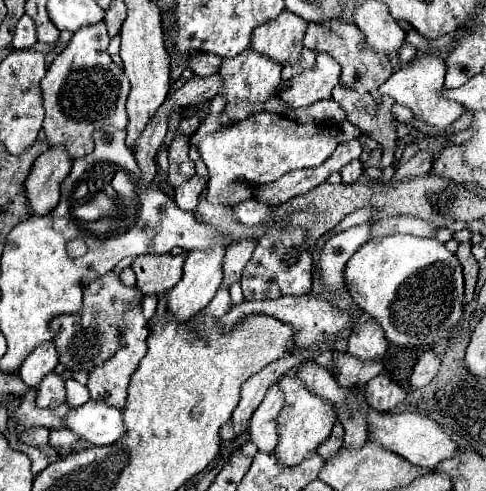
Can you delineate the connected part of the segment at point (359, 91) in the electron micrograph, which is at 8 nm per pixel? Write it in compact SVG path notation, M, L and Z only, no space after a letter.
M338 20L332 22L308 22L308 30L304 34L304 46L316 52L326 52L330 54L340 66L342 66L342 76L338 86L332 90L332 100L336 100L344 112L346 118L356 124L364 134L370 134L378 144L386 148L394 148L396 144L396 134L392 130L392 104L394 100L390 96L382 96L378 92L380 84L384 84L392 76L392 66L388 56L372 50L366 44L364 34L354 26L354 24L344 24Z

